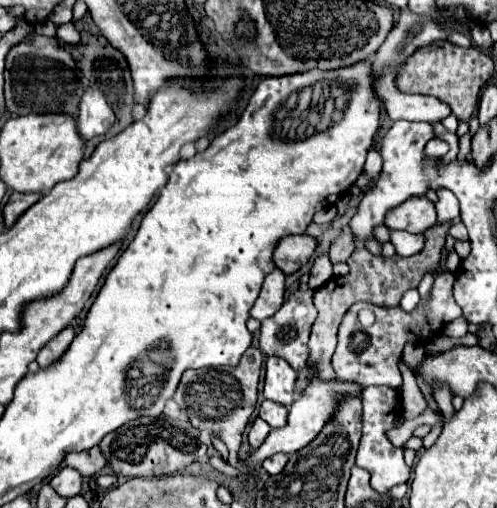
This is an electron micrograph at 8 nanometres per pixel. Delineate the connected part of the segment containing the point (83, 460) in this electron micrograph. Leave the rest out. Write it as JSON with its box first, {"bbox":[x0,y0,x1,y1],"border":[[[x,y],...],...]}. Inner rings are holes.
{"bbox":[65,447,107,477],"border":[[[93,447],[93,449],[83,451],[83,453],[67,453],[65,463],[69,467],[77,469],[81,475],[91,477],[91,475],[99,473],[107,465],[107,459],[105,459],[105,455],[101,453],[99,447]]]}

